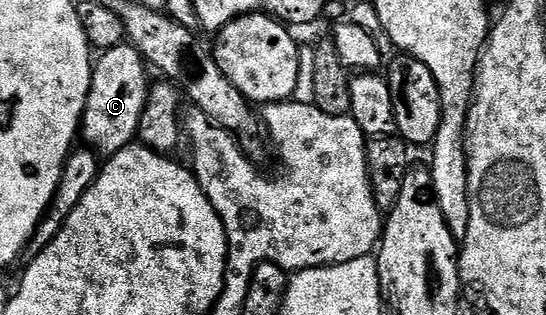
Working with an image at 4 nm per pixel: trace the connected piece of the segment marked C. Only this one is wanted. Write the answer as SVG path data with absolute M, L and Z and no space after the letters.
M131 45L112 47L95 60L82 120L82 139L104 157L117 155L137 138L150 86L149 68Z

